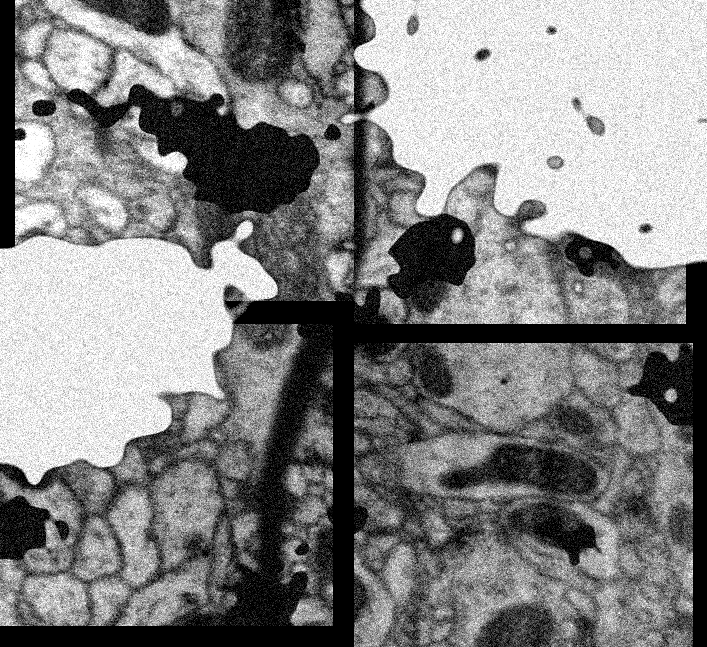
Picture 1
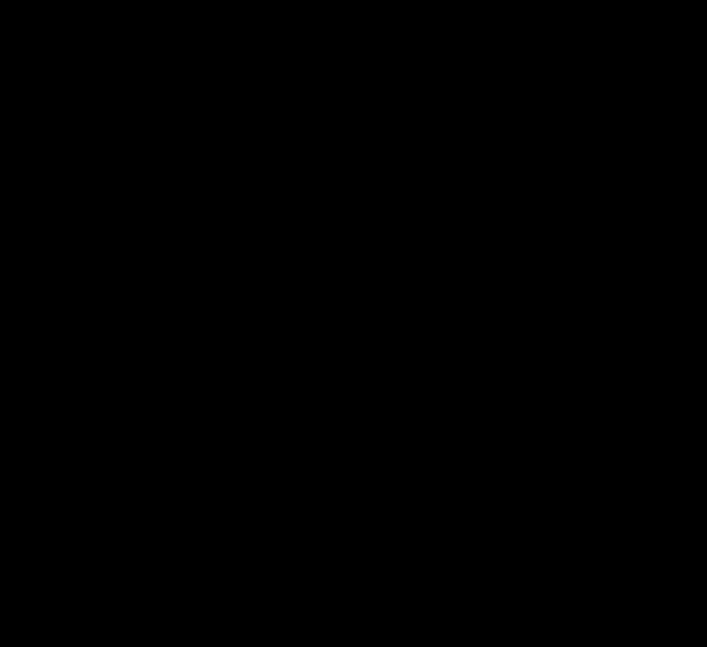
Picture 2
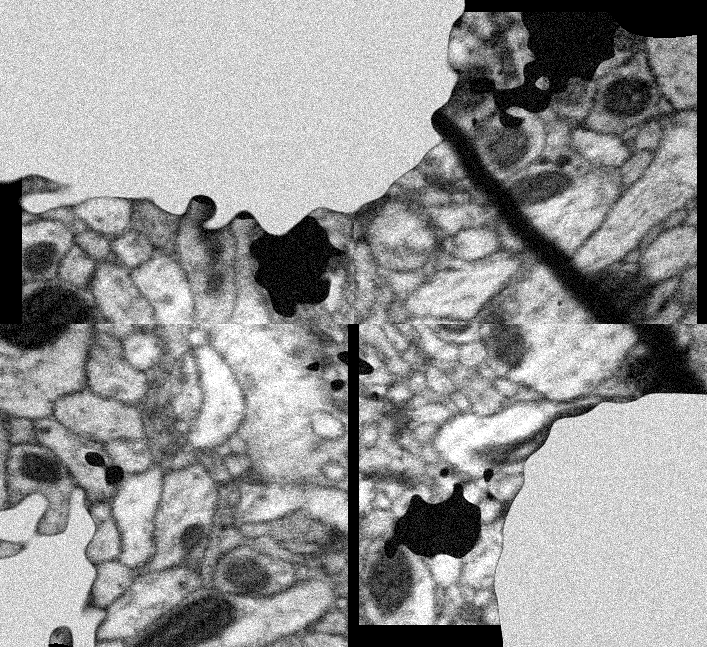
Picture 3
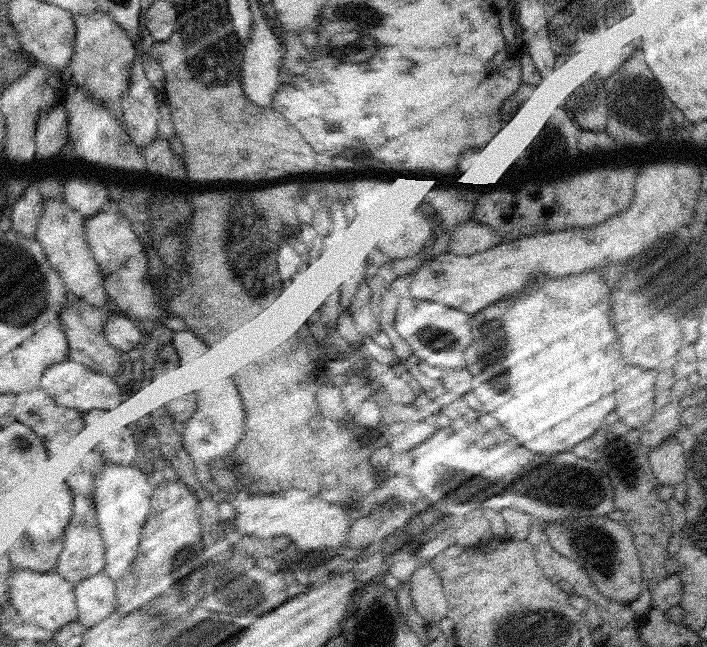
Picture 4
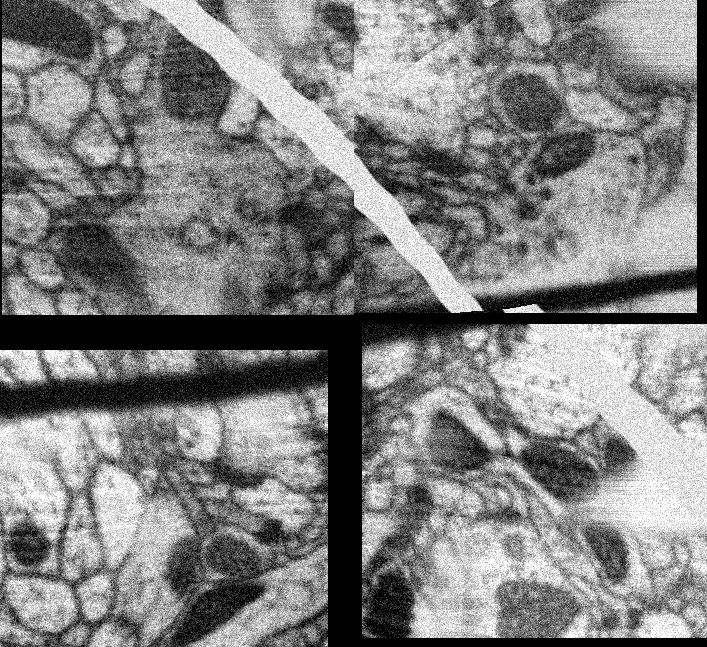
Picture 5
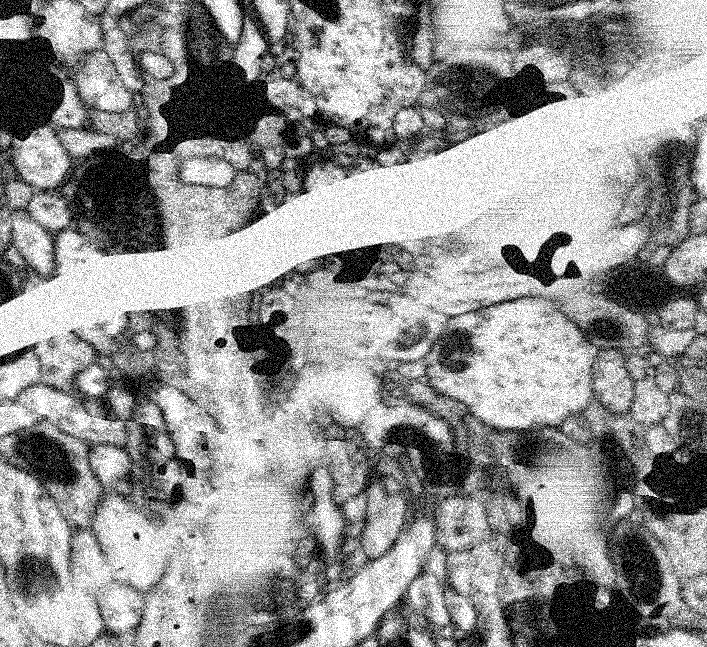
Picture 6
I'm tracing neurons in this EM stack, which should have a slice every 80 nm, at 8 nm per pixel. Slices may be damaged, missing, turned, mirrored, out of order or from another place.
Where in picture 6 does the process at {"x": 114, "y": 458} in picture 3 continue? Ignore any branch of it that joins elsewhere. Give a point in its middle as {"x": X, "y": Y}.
{"x": 113, "y": 467}

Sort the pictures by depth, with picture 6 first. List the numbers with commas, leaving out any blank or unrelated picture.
6, 5, 4, 3, 1

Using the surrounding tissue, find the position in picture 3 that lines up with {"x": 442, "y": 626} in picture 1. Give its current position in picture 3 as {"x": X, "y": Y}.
{"x": 484, "y": 604}

